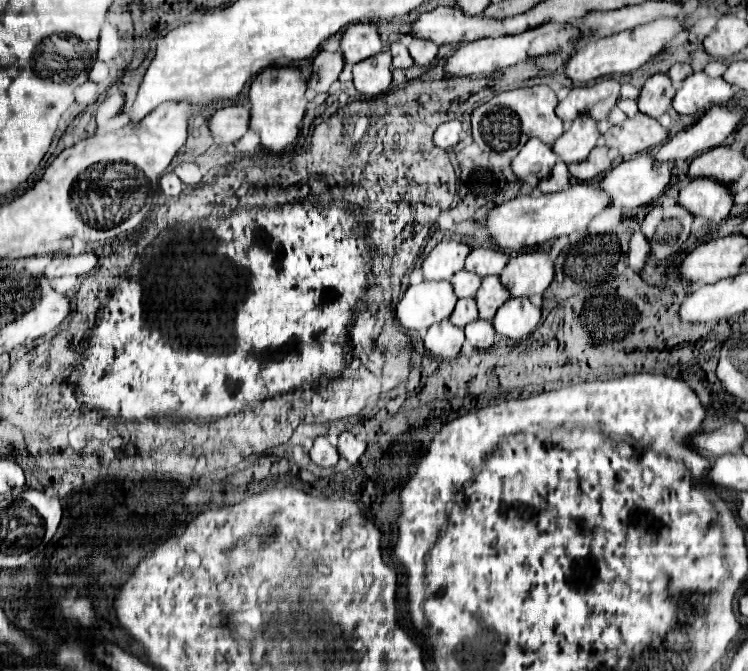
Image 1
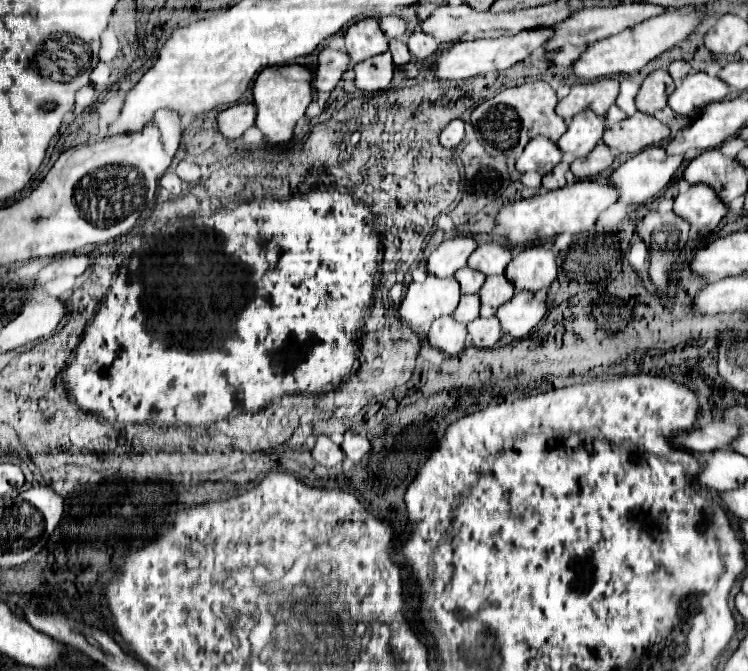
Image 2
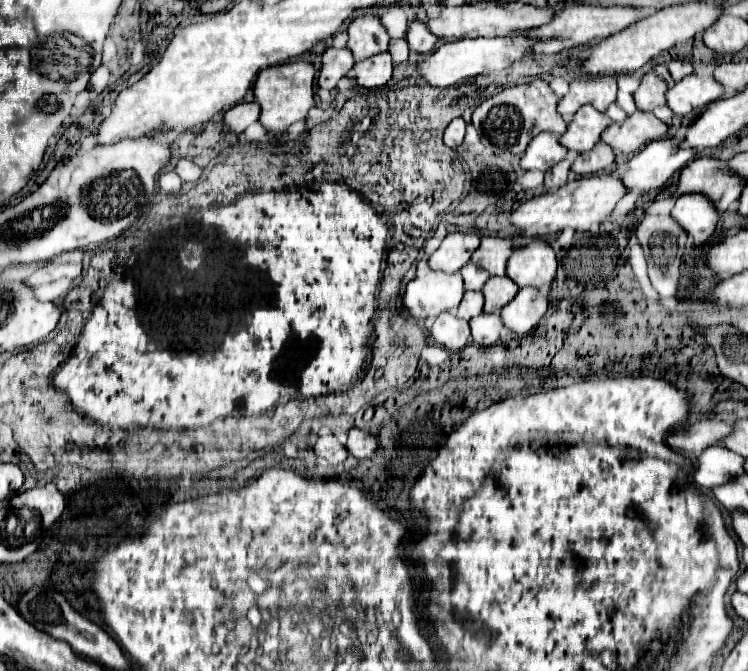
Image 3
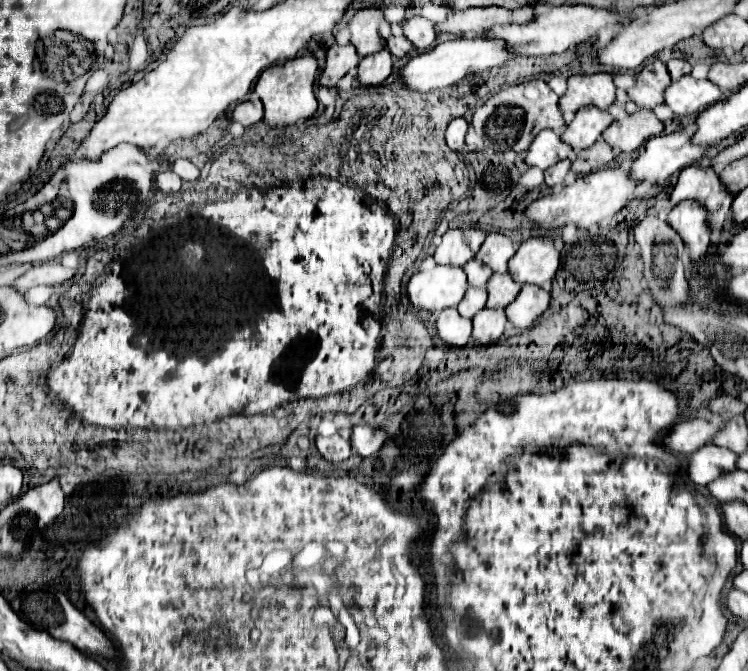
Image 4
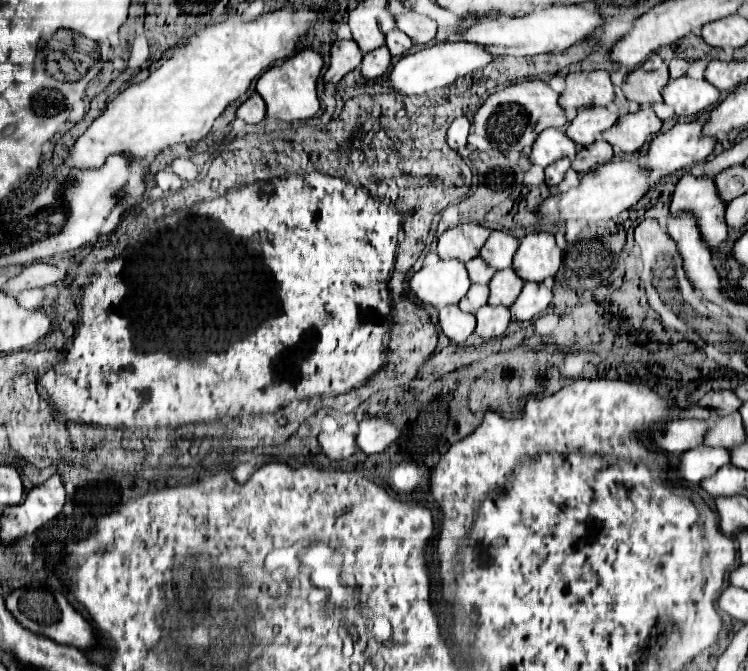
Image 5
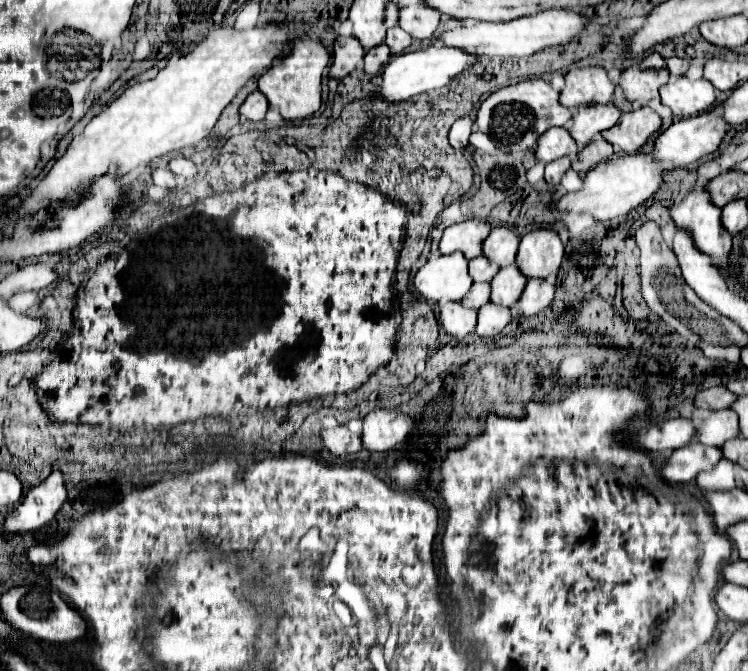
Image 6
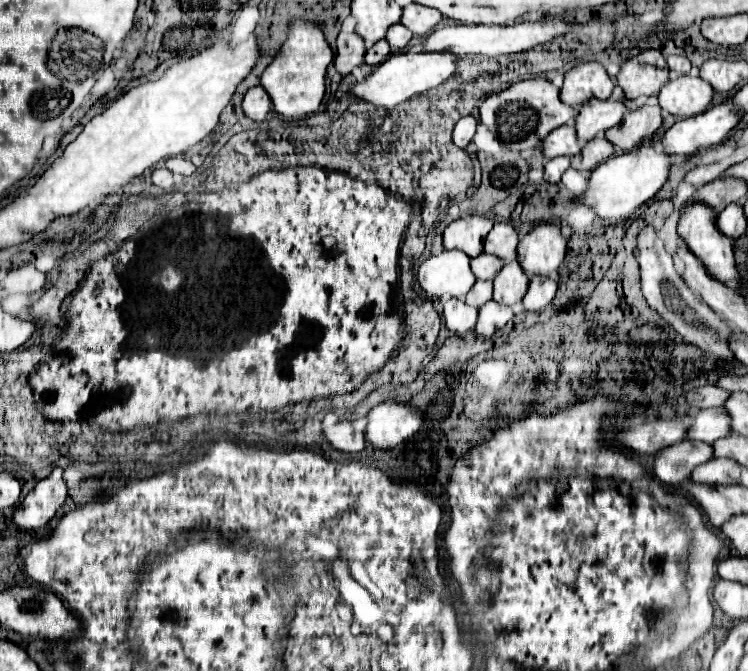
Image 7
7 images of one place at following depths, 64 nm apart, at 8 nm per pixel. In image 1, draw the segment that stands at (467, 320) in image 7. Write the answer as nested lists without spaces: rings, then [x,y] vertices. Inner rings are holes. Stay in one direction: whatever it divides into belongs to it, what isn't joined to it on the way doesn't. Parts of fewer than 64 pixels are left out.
[[[450,320],[434,324],[424,336],[424,348],[442,360],[456,358],[460,354],[462,344],[464,344],[464,330],[450,324]]]

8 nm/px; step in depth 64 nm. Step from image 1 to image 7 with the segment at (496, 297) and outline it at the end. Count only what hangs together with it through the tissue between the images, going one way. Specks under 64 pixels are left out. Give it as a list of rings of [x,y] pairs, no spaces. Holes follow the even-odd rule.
[[[516,260],[512,264],[506,264],[494,278],[494,302],[518,306],[528,288],[528,280],[530,278],[522,272]]]

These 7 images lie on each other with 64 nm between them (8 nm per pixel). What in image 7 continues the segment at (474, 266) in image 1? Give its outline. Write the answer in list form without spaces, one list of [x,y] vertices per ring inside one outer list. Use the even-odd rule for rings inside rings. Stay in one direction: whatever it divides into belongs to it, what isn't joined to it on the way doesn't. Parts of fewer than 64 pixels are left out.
[[[498,222],[498,224],[494,224],[492,232],[488,232],[488,236],[484,238],[484,252],[498,256],[502,260],[502,264],[510,264],[512,260],[516,260],[518,240],[520,238],[510,224]]]

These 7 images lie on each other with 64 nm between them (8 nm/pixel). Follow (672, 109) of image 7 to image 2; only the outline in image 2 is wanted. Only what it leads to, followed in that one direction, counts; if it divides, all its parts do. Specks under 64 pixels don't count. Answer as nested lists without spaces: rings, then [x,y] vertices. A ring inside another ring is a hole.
[[[704,72],[690,74],[682,80],[682,84],[670,94],[668,104],[676,114],[690,114],[698,112],[712,102],[722,102],[730,94],[728,84],[720,78],[712,78]]]

